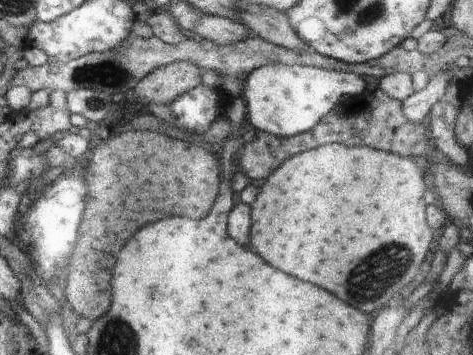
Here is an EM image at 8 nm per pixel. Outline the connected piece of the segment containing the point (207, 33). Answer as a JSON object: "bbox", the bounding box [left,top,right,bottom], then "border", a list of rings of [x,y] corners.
{"bbox":[194,14,253,45],"border":[[[202,14],[202,18],[194,28],[202,38],[221,45],[236,44],[253,37],[252,34],[249,36],[249,30],[240,20],[206,14]]]}

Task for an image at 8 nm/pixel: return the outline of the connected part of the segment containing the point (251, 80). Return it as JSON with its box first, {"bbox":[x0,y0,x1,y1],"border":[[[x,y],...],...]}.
{"bbox":[242,65,366,137],"border":[[[262,65],[244,77],[242,97],[247,108],[247,124],[277,137],[291,137],[313,129],[324,114],[334,110],[342,96],[362,94],[366,82],[350,71],[312,65]]]}

